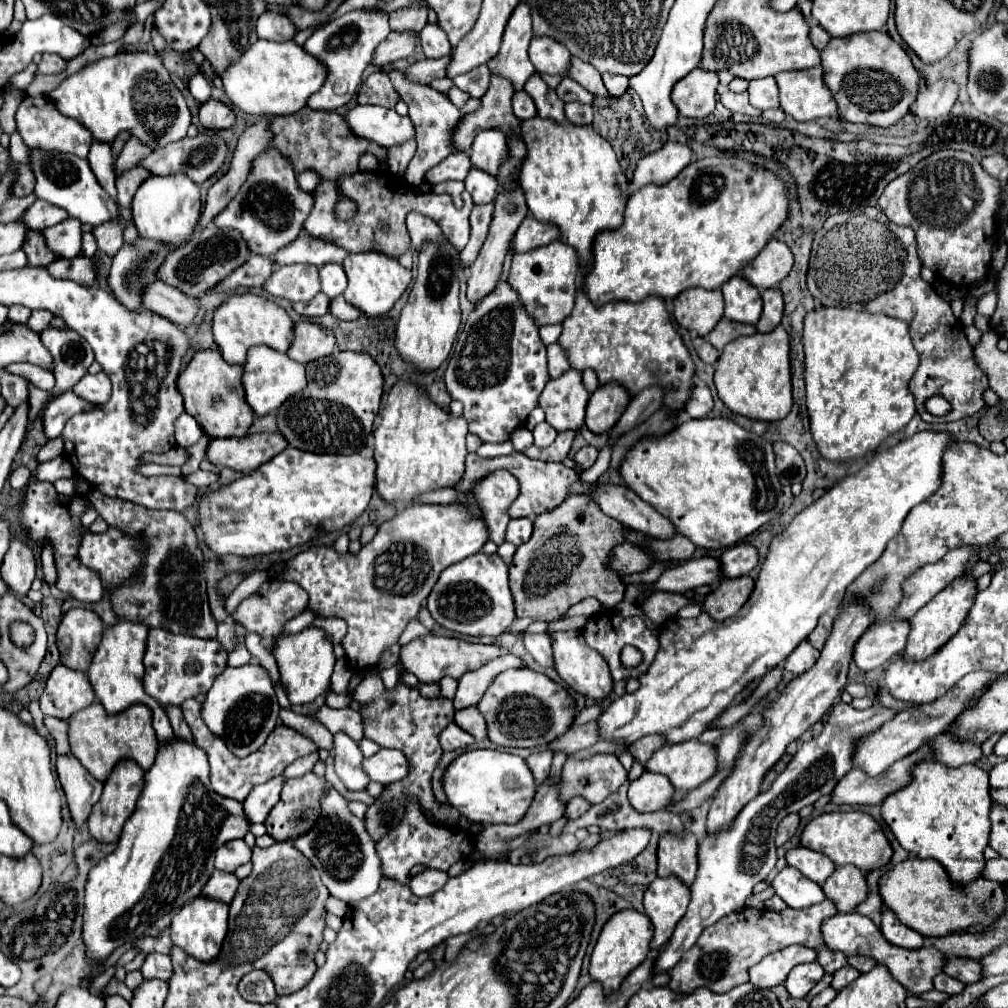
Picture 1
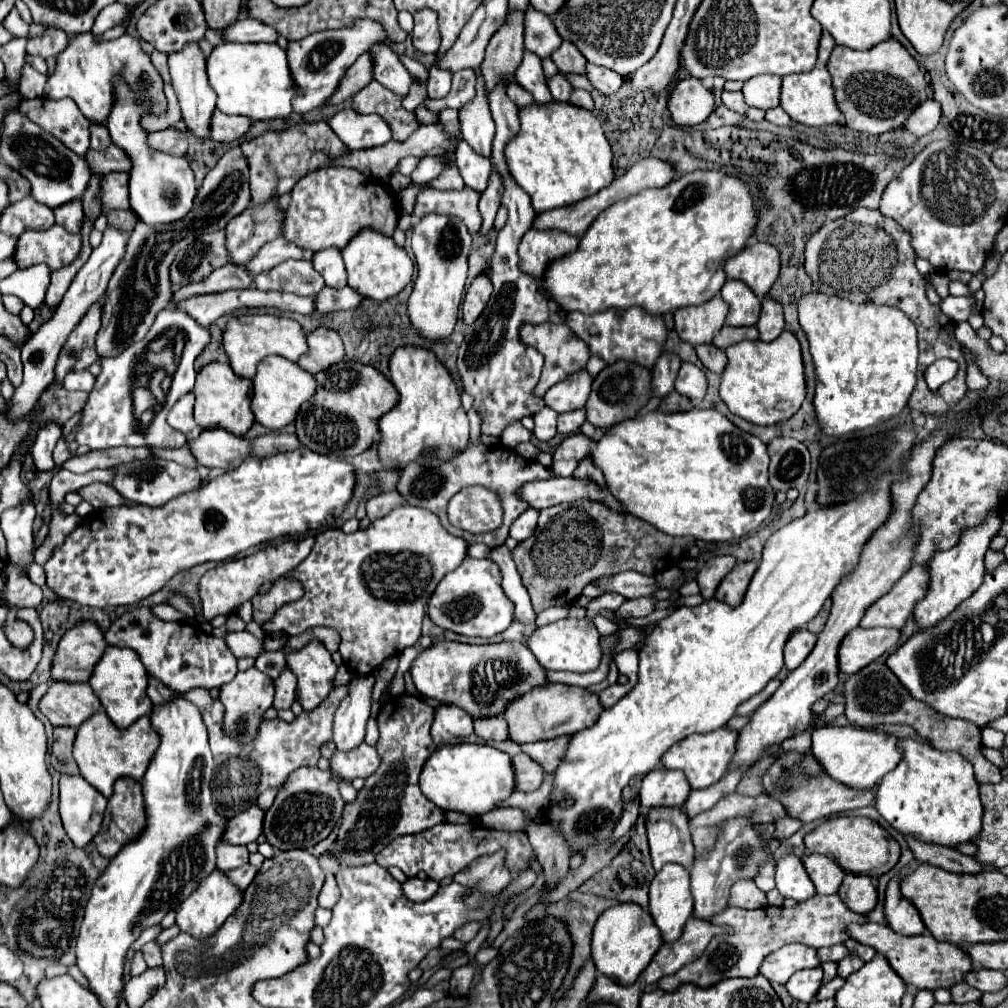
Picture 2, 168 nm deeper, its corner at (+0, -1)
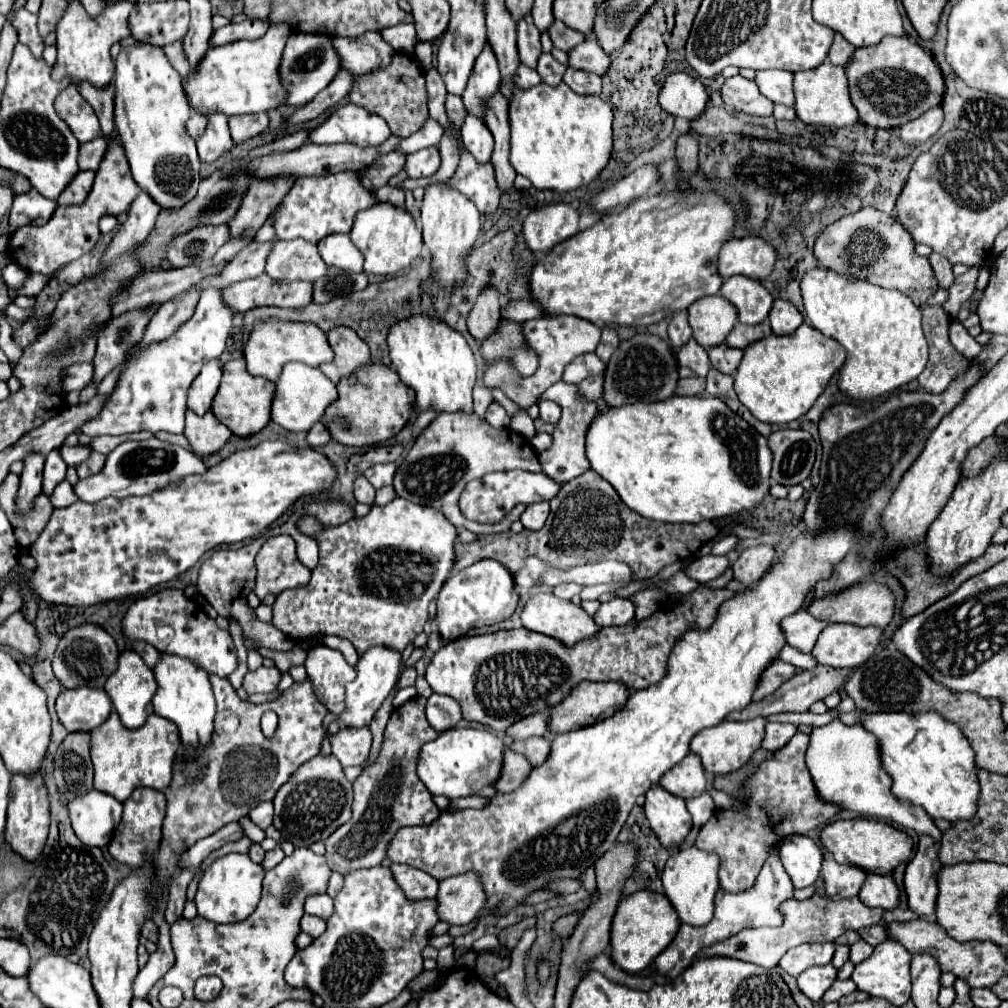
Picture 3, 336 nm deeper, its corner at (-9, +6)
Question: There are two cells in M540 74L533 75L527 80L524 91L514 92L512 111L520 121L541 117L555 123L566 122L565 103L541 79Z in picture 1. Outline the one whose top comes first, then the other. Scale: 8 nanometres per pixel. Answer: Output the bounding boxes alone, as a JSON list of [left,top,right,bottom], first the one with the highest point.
[[524,74,566,123],[512,91,537,121]]

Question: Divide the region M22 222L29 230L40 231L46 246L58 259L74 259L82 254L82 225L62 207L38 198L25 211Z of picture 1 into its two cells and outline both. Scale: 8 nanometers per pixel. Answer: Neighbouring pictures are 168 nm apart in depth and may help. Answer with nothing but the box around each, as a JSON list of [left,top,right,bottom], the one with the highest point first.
[[22,199,70,231],[40,216,82,259]]

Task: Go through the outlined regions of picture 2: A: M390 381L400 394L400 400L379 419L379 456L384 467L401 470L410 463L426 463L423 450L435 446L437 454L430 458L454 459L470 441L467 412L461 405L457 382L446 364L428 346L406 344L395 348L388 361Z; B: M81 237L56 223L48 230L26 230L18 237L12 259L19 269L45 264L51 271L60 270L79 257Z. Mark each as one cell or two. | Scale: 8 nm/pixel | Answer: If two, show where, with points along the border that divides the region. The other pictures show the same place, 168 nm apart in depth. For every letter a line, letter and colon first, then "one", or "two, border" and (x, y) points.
A: one
B: one

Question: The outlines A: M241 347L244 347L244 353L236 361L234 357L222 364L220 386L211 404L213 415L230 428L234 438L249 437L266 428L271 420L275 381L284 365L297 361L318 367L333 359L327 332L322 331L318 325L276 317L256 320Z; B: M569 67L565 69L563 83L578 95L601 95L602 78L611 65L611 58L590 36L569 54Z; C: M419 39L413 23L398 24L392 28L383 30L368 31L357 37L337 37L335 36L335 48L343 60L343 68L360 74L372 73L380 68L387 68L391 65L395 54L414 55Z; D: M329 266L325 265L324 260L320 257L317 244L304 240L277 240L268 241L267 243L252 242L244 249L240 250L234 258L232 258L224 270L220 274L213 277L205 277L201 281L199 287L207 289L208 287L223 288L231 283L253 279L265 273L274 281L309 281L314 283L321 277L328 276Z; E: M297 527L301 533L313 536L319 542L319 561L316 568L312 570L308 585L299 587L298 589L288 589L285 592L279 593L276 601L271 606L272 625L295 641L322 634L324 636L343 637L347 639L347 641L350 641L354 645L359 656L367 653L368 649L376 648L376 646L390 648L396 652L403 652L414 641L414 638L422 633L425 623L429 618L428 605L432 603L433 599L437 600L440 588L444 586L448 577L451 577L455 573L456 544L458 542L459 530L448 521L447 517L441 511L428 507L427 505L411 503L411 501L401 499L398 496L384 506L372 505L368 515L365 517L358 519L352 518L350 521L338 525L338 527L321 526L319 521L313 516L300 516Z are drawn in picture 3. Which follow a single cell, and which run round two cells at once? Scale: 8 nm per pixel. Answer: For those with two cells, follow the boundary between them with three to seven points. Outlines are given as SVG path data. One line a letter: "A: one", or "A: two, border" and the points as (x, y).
A: two, border (241, 355), (244, 360), (245, 369), (250, 374), (264, 376), (274, 382)
B: two, border (569, 66), (595, 72), (600, 76)
C: two, border (381, 30), (381, 36), (397, 53)
D: two, border (276, 241), (266, 257), (265, 272)
E: one

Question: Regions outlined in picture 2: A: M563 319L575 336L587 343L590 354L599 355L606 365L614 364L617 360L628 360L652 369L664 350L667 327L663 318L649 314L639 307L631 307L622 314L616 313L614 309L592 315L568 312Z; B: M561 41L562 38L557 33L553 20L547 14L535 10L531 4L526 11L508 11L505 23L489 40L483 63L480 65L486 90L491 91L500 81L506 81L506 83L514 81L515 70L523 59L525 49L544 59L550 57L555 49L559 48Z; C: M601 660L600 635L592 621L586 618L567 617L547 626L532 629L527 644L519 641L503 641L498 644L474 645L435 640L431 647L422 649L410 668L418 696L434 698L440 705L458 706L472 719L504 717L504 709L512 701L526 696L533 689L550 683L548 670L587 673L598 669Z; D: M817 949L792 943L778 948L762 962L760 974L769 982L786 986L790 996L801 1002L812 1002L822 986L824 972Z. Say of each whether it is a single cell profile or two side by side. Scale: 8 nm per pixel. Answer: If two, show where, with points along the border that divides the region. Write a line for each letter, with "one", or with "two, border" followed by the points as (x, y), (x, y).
A: one
B: two, border (524, 11), (523, 46), (525, 48)
C: two, border (526, 644), (535, 659), (547, 671)
D: two, border (820, 965), (799, 969), (785, 984)

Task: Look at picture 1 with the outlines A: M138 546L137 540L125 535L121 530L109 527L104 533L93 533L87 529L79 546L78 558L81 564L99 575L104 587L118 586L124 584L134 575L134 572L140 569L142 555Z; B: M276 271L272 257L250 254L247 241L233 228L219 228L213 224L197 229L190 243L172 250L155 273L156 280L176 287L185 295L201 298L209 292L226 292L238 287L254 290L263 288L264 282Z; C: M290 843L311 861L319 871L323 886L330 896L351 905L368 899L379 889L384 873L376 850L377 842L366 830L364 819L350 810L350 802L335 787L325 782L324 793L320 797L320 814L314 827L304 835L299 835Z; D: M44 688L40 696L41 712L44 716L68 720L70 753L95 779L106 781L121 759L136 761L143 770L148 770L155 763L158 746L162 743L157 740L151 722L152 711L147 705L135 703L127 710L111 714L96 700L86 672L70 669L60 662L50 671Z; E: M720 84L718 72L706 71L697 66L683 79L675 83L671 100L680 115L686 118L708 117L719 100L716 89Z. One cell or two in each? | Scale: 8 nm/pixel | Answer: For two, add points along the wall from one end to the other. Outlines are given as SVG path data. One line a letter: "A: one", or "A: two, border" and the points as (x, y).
A: one
B: two, border (250, 254), (246, 261), (235, 268), (214, 291)
C: one
D: two, border (96, 701), (77, 710), (68, 720)
E: one

